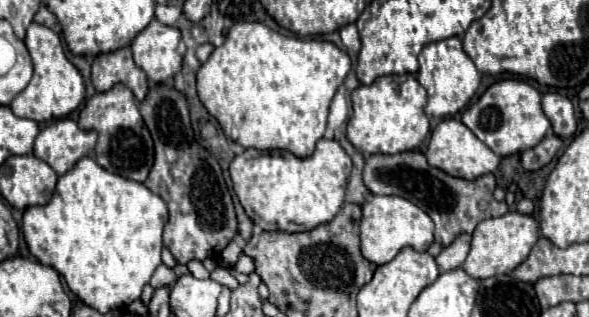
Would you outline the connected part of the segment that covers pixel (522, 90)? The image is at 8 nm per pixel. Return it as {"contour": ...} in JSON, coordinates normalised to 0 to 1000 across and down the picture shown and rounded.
{"contour":[[[883,246],[839,259],[798,341],[788,347],[784,385],[846,492],[866,492],[910,461],[934,410],[934,379],[920,353],[917,290]]]}

